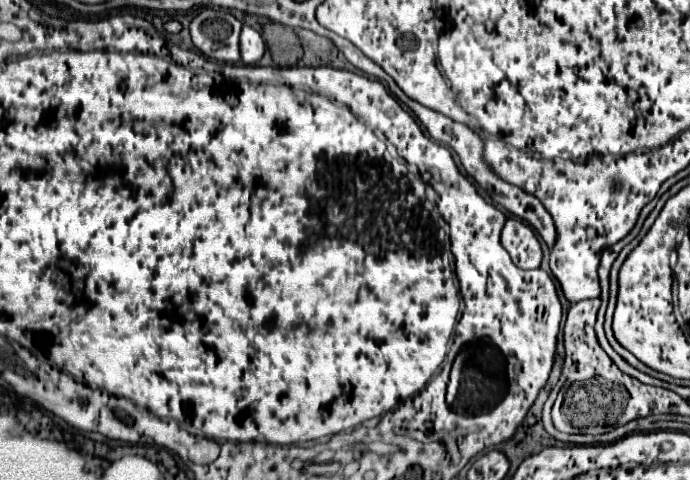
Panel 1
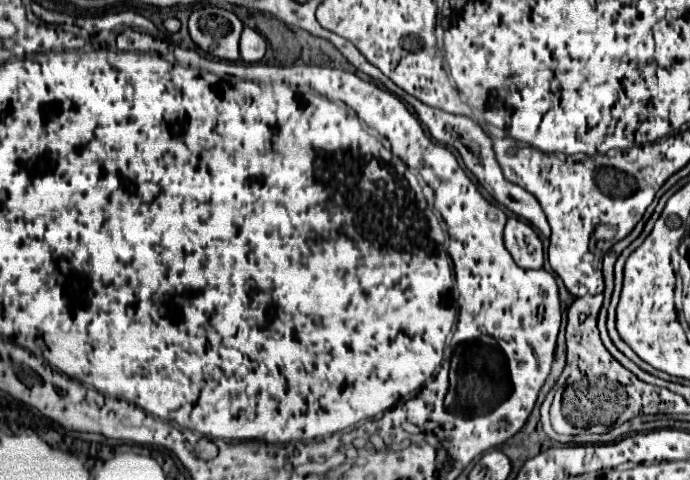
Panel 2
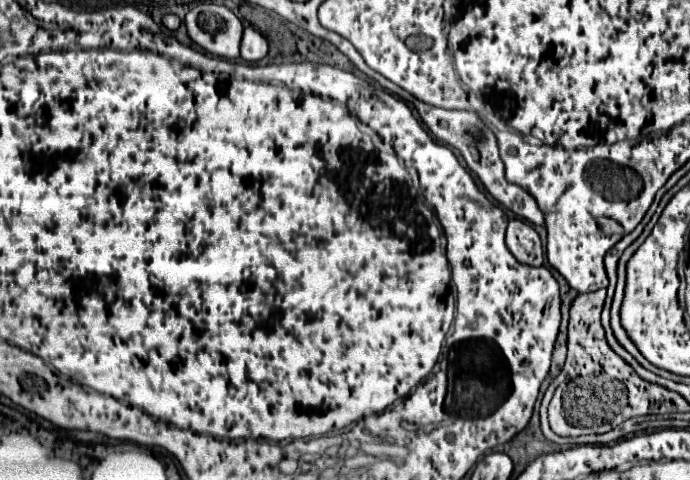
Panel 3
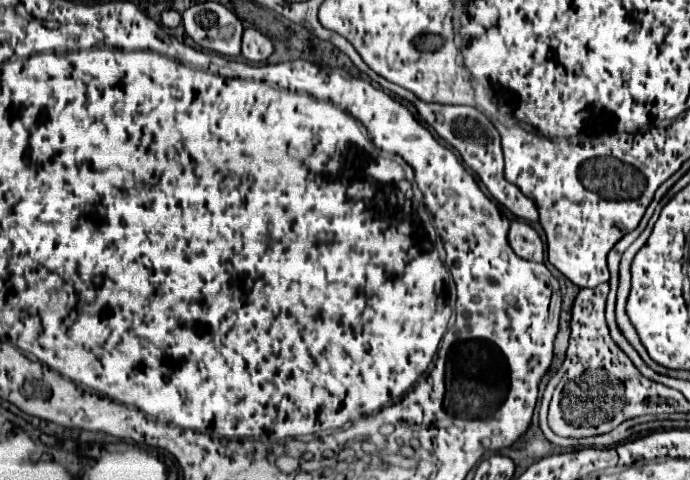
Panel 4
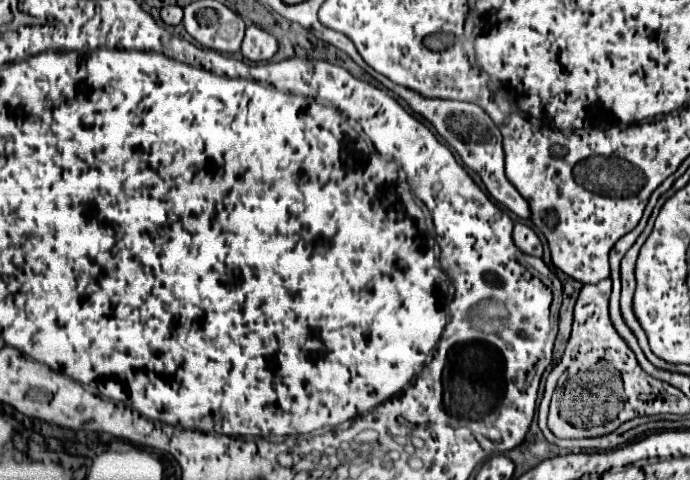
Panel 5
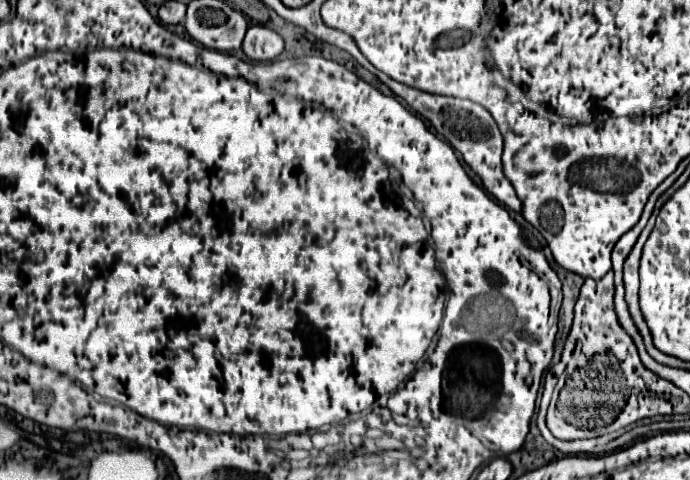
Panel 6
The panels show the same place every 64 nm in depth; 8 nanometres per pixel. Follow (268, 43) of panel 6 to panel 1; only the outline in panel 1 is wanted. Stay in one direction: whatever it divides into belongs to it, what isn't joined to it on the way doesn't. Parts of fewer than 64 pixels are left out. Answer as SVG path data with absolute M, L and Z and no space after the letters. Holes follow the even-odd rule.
M244 26L240 34L241 61L244 64L256 64L264 56L264 50L266 50L266 44L262 36L254 28Z

